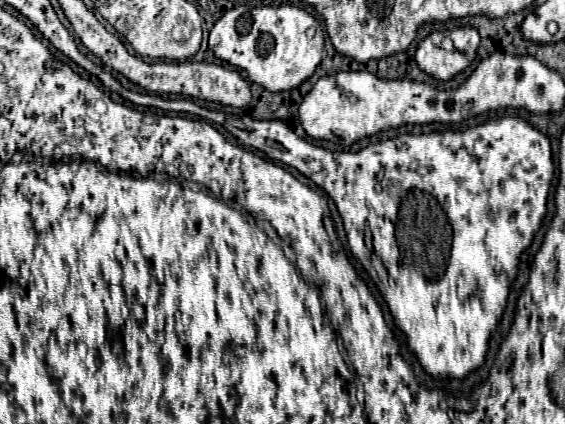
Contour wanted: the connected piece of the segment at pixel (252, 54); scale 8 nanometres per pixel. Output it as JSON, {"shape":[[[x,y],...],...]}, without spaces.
{"shape":[[[282,3],[278,7],[254,7],[254,17],[248,7],[238,5],[228,9],[210,29],[210,49],[222,61],[244,69],[250,81],[268,91],[296,89],[308,79],[325,55],[325,32],[316,17],[302,7]]]}

